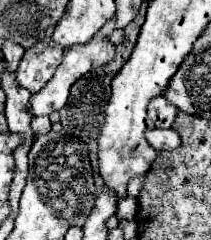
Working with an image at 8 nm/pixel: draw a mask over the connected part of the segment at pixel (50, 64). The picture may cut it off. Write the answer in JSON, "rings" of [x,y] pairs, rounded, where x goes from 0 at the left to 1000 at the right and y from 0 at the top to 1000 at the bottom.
{"rings":[[[232,158],[175,175],[137,200],[166,233],[109,233],[81,283],[81,342],[128,367],[147,392],[185,383],[261,308],[270,275],[289,267],[299,200],[251,183]]]}

